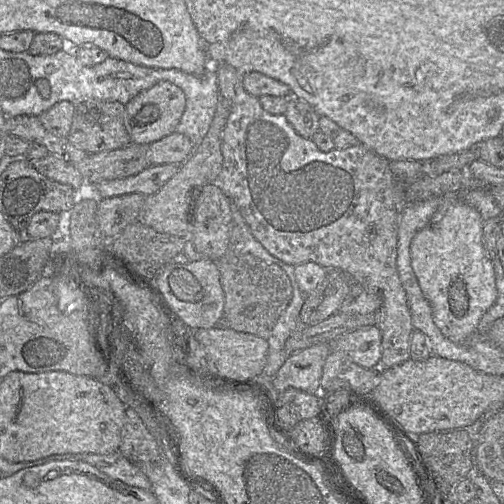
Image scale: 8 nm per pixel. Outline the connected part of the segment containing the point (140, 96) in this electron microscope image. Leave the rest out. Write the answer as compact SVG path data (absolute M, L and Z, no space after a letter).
M161 81L141 91L124 106L124 125L131 143L150 145L175 132L186 105L182 89L168 81Z

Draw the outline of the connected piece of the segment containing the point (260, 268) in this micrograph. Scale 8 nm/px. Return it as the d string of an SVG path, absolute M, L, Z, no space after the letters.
M232 248L217 261L225 294L224 317L228 327L267 339L292 298L292 285L286 273L276 264L251 254L233 253Z

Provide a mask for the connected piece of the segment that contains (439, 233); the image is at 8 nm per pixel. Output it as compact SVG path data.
M445 200L411 244L411 265L431 304L433 321L457 344L476 334L481 318L497 299L493 262L483 246L483 227L475 208L460 200Z

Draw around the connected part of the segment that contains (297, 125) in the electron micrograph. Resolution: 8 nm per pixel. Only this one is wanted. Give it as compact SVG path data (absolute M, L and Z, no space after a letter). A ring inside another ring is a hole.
M297 97L287 98L285 117L293 129L303 138L311 139L320 130L320 115L310 104Z

